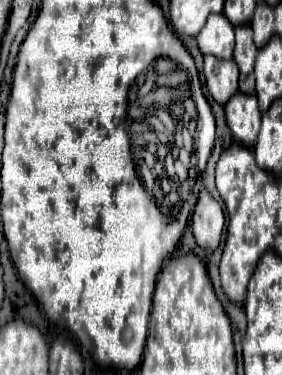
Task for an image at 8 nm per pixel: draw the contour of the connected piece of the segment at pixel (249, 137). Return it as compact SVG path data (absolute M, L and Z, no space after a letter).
M241 91L235 93L225 103L225 115L227 115L227 125L233 133L233 139L237 143L253 147L259 135L259 125L261 125L257 95L247 95Z

